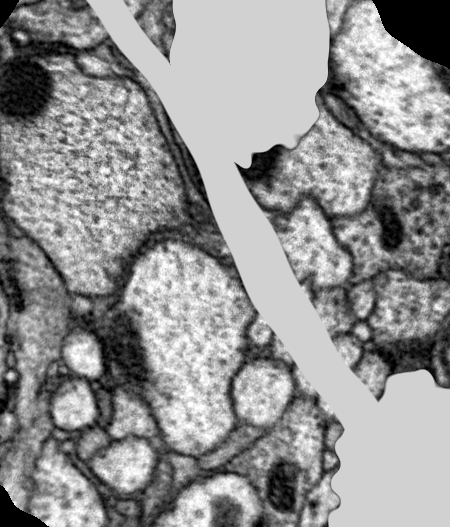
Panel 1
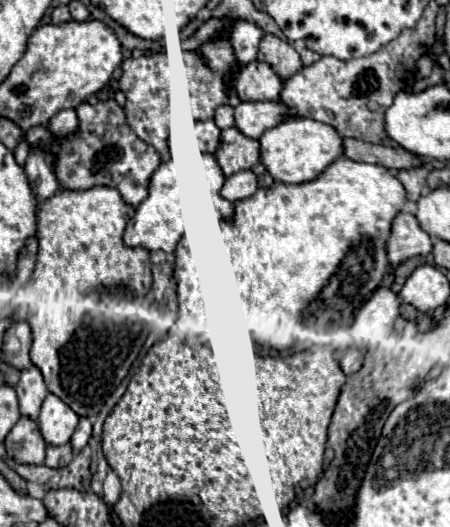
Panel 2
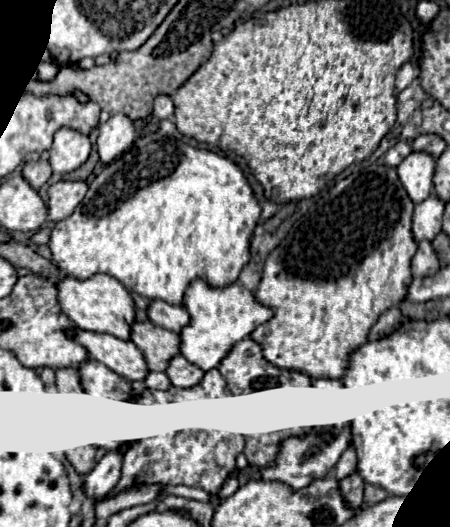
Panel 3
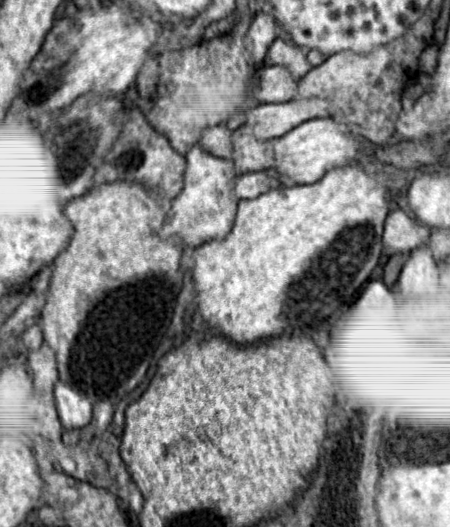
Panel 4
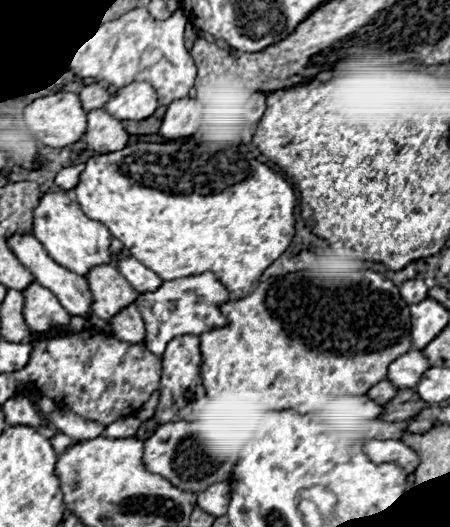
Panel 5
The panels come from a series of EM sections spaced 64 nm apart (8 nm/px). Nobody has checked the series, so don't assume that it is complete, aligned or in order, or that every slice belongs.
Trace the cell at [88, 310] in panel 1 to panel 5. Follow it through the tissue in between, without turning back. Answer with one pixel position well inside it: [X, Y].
[254, 107]

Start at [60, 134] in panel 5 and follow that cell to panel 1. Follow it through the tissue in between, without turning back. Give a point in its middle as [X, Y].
[126, 463]

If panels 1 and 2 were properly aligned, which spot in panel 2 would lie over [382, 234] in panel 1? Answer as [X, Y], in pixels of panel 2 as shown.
[113, 161]

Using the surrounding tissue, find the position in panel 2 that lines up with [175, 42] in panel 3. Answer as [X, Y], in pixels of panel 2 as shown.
[363, 431]

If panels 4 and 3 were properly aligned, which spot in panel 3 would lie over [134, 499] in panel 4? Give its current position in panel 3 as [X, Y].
[406, 71]

